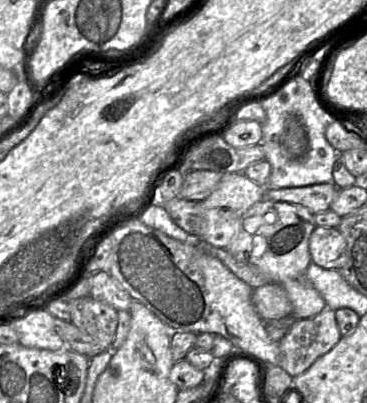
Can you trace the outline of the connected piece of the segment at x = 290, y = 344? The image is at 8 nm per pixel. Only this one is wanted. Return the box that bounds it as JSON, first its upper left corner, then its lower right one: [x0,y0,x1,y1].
[278,308,341,377]

